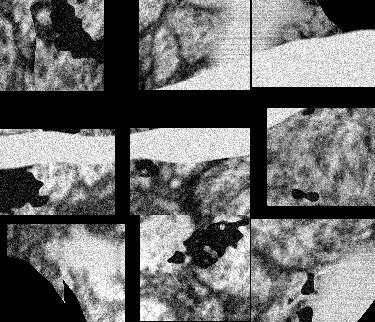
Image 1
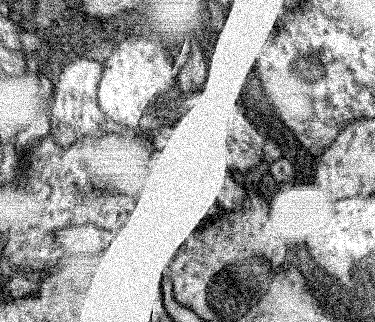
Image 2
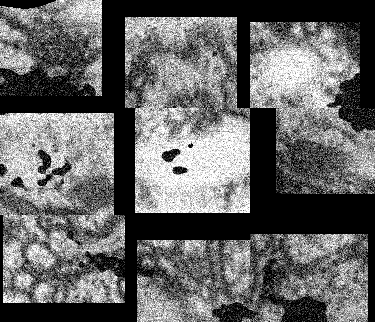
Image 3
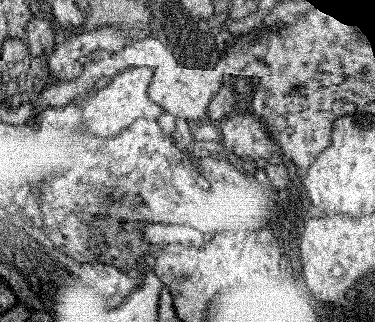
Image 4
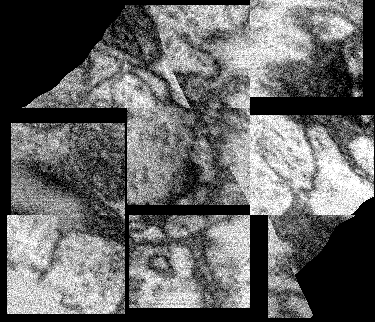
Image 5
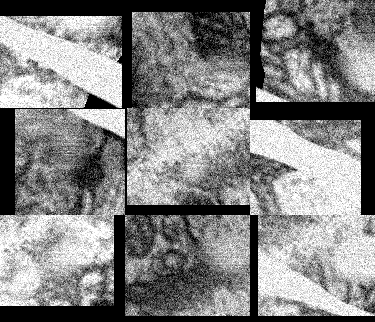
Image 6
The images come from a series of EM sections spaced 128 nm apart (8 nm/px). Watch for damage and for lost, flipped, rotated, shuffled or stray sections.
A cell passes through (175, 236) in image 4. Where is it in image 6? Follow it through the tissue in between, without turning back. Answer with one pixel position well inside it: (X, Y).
(115, 195)

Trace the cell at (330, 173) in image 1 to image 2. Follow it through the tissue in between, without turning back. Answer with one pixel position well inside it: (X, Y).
(72, 187)

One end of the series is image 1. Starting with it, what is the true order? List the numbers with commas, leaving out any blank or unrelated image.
1, 3, 4, 2, 6, 5

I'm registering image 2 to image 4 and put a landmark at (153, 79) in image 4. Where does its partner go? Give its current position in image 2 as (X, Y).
(100, 88)

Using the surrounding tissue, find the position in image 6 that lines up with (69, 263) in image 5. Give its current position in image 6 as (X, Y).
(242, 228)

